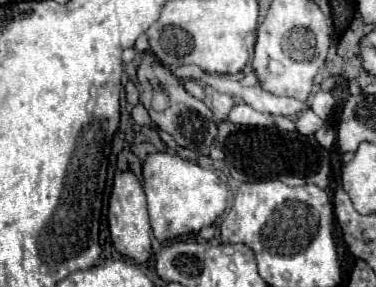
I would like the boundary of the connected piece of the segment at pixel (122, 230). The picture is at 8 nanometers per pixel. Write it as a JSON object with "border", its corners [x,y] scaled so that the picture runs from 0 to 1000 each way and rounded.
{"border":[[[316,596],[301,624],[301,659],[290,686],[290,735],[285,735],[295,840],[306,868],[338,895],[348,895],[364,916],[380,916],[402,889],[402,826],[396,826],[396,756],[391,756],[391,707],[386,672],[359,617],[354,596]]]}

